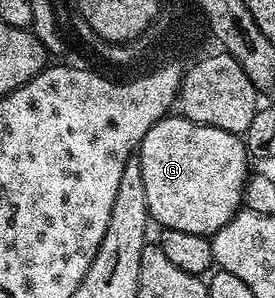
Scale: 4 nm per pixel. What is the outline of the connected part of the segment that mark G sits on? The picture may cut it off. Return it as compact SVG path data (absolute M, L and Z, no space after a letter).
M167 115L146 132L136 154L143 169L147 211L163 229L192 231L192 235L210 237L243 208L242 192L252 166L249 165L251 162L248 160L245 140L239 134L220 131L220 127L201 125L181 115Z

